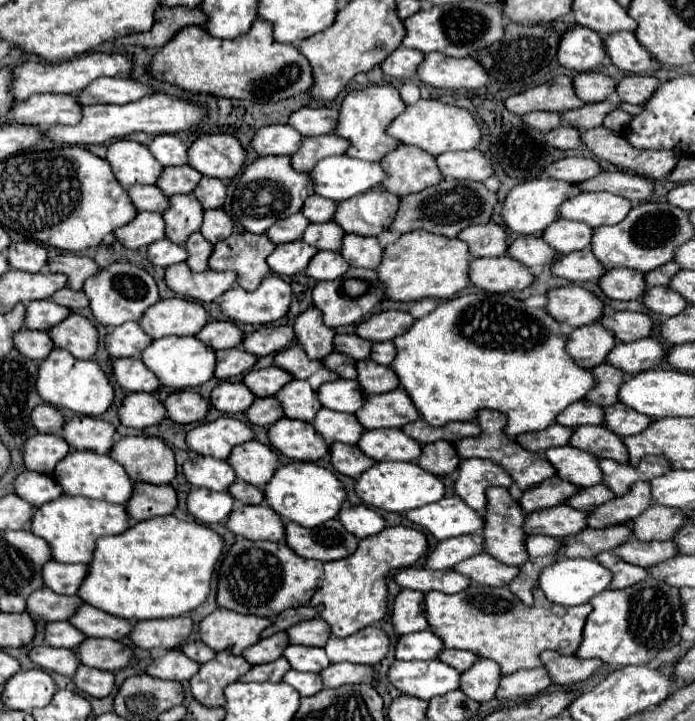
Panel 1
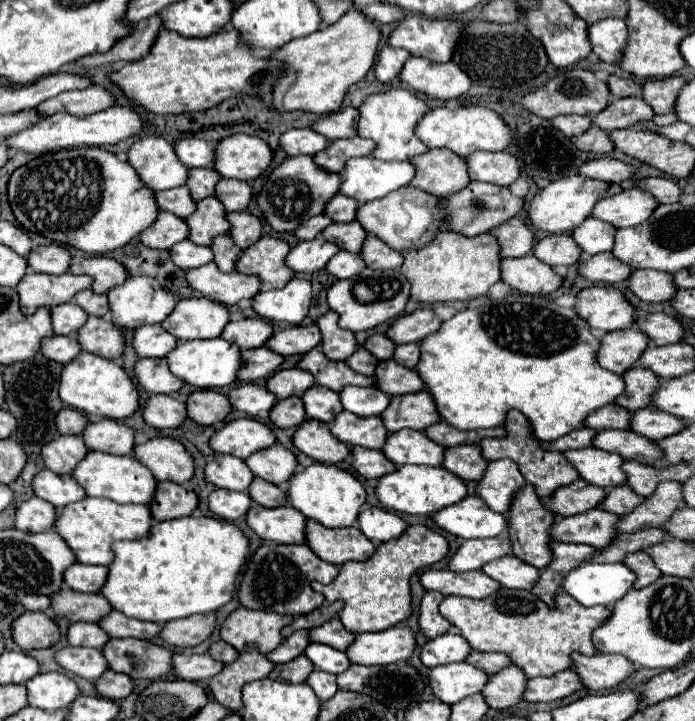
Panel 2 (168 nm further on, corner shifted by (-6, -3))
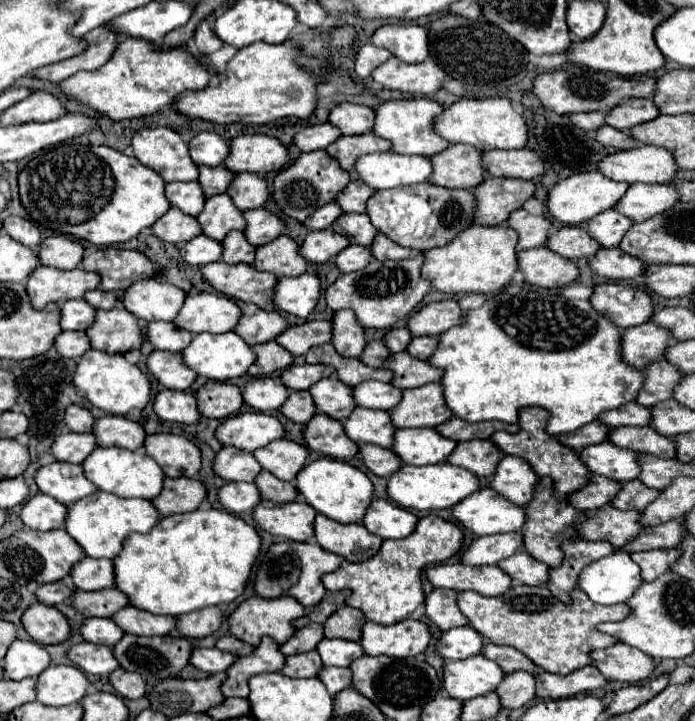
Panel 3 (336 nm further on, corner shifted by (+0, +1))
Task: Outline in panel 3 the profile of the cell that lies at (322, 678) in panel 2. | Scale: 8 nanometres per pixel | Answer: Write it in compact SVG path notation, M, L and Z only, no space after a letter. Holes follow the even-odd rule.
M323 668L317 678L325 684L325 688L327 688L327 692L331 696L341 692L343 688L351 688L351 672L349 672L349 668Z

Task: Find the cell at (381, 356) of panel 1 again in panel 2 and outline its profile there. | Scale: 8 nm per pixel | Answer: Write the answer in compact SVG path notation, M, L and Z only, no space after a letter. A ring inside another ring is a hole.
M399 344L395 348L395 360L399 360L399 364L407 366L407 368L415 368L417 362L419 362L419 356L421 356L421 350L419 350L419 344Z

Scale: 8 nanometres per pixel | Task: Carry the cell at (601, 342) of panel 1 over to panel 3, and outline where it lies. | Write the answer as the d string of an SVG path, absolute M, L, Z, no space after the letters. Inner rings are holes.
M651 320L641 326L627 328L621 336L621 358L633 368L643 368L663 356L669 340L671 336L665 328L659 328Z

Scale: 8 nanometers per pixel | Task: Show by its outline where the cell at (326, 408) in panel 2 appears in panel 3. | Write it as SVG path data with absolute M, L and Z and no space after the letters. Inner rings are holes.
M325 378L309 388L315 408L321 414L327 414L335 420L345 420L349 412L355 408L351 398L351 388L339 382L337 378Z

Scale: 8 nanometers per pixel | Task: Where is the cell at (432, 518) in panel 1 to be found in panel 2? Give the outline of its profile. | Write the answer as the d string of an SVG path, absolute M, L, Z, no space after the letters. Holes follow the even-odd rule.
M467 496L459 504L443 508L433 516L439 528L459 536L499 536L507 528L507 518L503 514L493 512L479 496Z

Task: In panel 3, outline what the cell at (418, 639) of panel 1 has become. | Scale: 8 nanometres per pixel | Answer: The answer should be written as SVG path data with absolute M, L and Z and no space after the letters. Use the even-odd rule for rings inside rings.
M461 626L461 628L443 632L435 644L435 652L447 662L463 660L463 658L479 654L483 644L485 644L485 640L471 626Z

